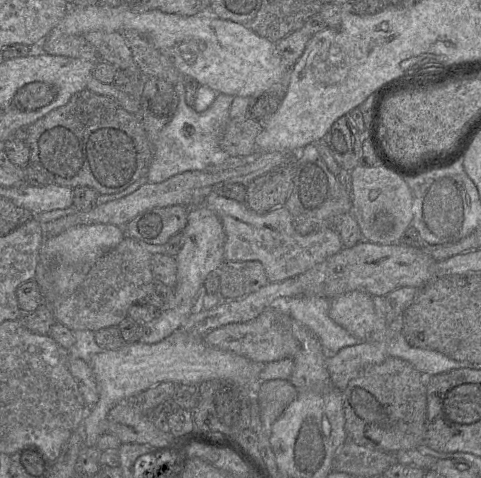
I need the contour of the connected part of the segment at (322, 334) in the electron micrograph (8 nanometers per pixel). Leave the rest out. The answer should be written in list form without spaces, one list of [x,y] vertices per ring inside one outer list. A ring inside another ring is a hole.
[[[323,296],[280,297],[268,308],[287,312],[318,337],[328,355],[334,355],[342,348],[356,345],[361,340],[331,319],[330,301]]]

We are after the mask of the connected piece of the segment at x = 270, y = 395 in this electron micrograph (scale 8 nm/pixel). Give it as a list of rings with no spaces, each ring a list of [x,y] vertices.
[[[270,379],[260,383],[258,404],[263,432],[269,437],[269,441],[272,424],[297,397],[298,393],[298,389],[288,380]]]

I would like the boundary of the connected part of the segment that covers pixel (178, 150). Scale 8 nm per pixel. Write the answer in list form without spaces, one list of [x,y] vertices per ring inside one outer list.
[[[185,83],[175,84],[178,105],[171,120],[161,130],[154,143],[154,156],[147,177],[141,177],[121,192],[97,197],[97,203],[105,204],[124,198],[133,193],[147,181],[160,183],[175,175],[205,170],[210,165],[221,166],[229,155],[221,148],[220,141],[228,122],[231,120],[229,110],[234,100],[233,95],[218,93],[213,103],[203,112],[196,112],[185,99]]]

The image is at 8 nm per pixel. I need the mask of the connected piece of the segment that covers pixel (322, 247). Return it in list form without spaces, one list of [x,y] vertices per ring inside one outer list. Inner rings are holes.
[[[211,193],[199,206],[215,212],[223,225],[225,261],[259,261],[264,266],[269,282],[282,282],[303,274],[344,248],[339,234],[329,227],[307,235],[298,233],[285,205],[258,214],[245,203]]]

